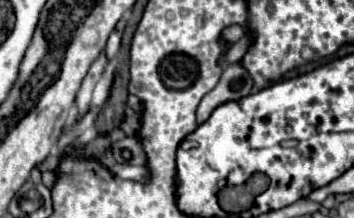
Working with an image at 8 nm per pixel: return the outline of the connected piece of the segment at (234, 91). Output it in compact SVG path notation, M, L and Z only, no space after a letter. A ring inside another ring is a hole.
M241 64L227 66L223 70L217 86L203 96L203 100L197 108L197 124L203 124L217 106L249 96L251 88L253 88L253 80L249 78L249 74L243 70Z

